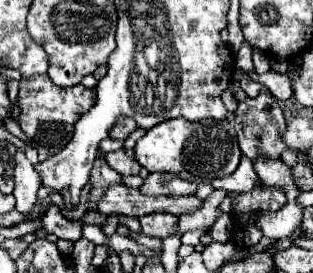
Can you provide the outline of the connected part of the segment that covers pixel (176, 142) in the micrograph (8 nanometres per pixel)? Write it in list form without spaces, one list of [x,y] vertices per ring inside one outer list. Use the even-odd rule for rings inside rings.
[[[170,119],[154,125],[154,129],[146,131],[142,139],[136,141],[134,155],[142,167],[152,171],[170,171],[178,177],[192,183],[210,183],[218,177],[234,173],[242,151],[236,141],[234,127],[224,121],[202,119],[202,121],[186,121],[186,119]],[[184,155],[184,161],[182,161]]]

